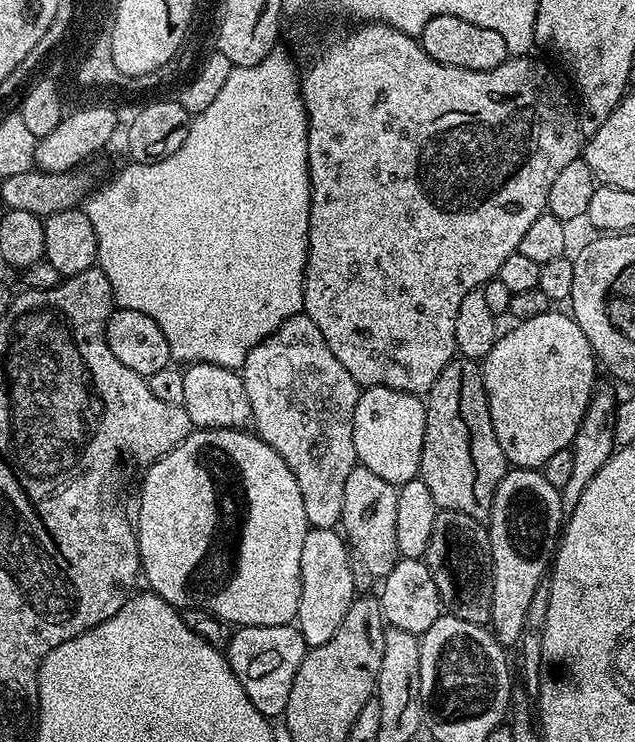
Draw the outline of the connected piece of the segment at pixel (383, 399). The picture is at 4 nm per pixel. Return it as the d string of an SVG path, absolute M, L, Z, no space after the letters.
M370 387L361 391L358 406L354 406L354 450L357 461L366 470L374 470L378 478L386 478L386 482L399 486L419 477L425 430L426 404L417 393Z

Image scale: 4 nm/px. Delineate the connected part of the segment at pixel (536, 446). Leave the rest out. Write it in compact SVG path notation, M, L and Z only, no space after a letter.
M550 310L511 326L513 328L505 336L504 333L497 335L493 348L482 360L490 422L498 438L498 446L502 446L509 465L540 470L553 454L558 454L558 450L571 448L598 388L598 361L586 334L582 334L582 326L578 326L578 322L567 311Z

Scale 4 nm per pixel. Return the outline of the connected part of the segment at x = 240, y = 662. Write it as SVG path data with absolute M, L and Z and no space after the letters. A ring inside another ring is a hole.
M292 624L237 627L226 645L228 664L234 670L234 678L242 682L246 698L250 698L256 709L269 718L283 717L286 698L290 698L290 686L294 686L294 674L298 674L298 666L302 666L305 651L300 629Z

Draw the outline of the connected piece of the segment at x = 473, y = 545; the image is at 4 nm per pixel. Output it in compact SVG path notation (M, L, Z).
M437 511L434 530L430 530L430 546L426 563L438 586L438 598L443 611L462 618L462 622L487 625L492 619L492 547L488 541L488 529L470 514Z

